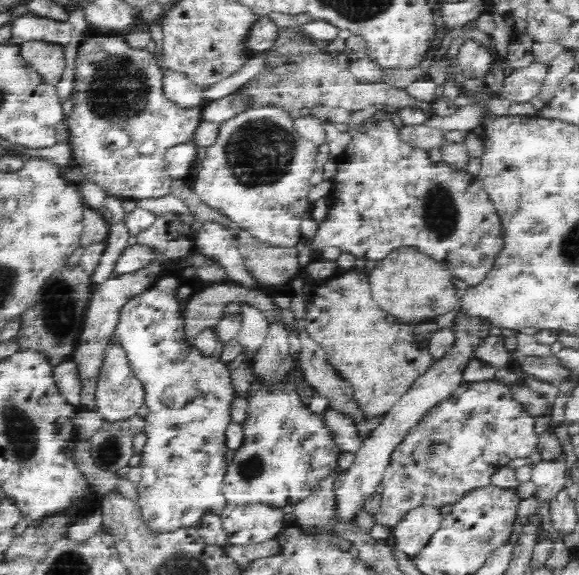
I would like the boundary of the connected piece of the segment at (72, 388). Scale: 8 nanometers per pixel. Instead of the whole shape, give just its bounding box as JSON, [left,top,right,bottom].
[53,360,82,413]

